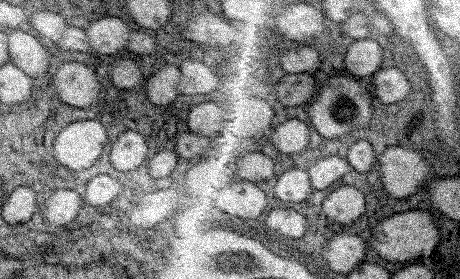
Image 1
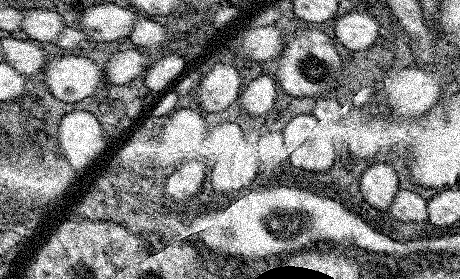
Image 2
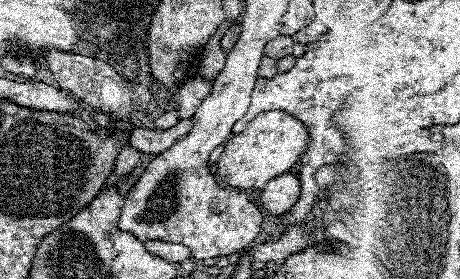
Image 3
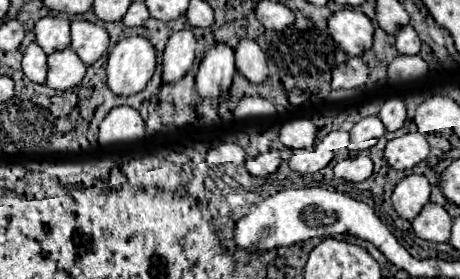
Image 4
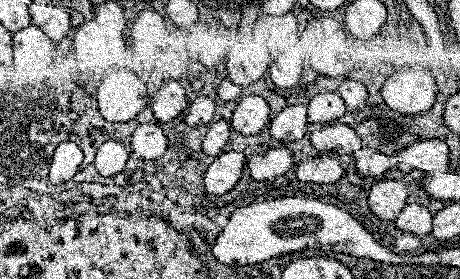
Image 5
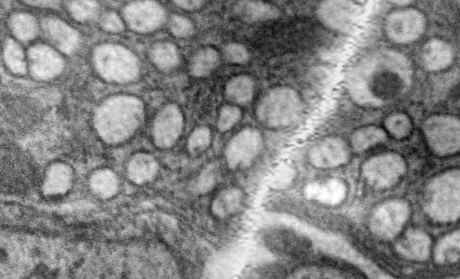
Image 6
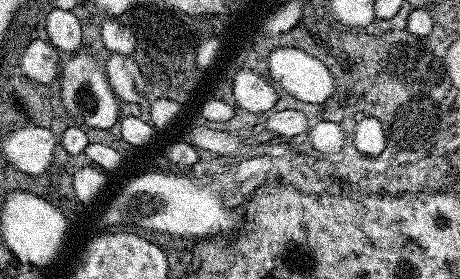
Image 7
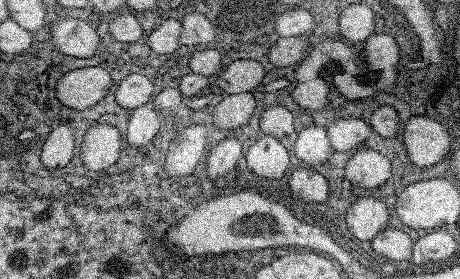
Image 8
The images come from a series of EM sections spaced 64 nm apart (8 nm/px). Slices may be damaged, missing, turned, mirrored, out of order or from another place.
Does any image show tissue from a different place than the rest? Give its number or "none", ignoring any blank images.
3

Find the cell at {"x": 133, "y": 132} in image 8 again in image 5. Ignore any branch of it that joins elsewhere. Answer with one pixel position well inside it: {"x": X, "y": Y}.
{"x": 150, "y": 142}

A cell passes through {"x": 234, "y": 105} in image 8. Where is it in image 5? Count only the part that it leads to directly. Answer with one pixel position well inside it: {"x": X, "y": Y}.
{"x": 253, "y": 112}

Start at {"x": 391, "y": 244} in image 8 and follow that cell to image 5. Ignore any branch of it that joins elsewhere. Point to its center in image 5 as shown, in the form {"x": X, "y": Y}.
{"x": 415, "y": 219}

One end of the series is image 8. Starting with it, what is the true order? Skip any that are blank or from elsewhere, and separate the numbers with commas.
8, 1, 7, 6, 4, 2, 5

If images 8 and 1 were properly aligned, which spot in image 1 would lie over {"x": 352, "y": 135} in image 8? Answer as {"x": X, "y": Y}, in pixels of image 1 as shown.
{"x": 329, "y": 172}

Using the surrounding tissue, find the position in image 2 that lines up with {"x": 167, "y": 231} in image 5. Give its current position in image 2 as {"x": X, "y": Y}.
{"x": 125, "y": 235}

